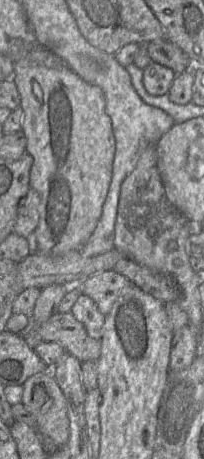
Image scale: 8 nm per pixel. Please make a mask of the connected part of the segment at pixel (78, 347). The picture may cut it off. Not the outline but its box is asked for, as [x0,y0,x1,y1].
[26,312,101,362]

